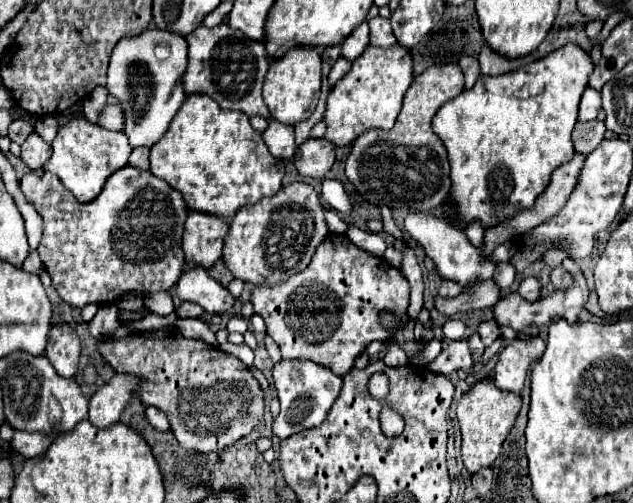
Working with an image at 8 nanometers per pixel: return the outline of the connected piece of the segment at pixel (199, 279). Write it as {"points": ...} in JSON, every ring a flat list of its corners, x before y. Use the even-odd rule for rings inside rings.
{"points":[[193,267,193,271,185,271,175,285,175,293,181,301,191,301,203,307,207,313,223,313,235,305,235,297,209,277,201,267]]}

